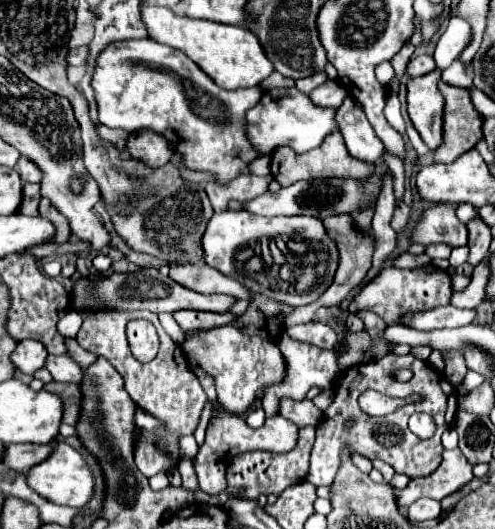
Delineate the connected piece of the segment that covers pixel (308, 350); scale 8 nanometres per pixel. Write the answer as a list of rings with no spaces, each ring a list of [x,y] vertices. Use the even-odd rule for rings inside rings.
[[[285,331],[280,335],[277,344],[285,358],[285,362],[287,362],[287,370],[285,380],[281,384],[266,388],[265,396],[261,398],[261,404],[263,404],[263,410],[267,412],[267,416],[275,416],[277,414],[277,406],[279,406],[282,397],[288,396],[295,400],[302,400],[313,386],[329,389],[341,372],[336,364],[334,350],[320,349],[314,345],[295,341]]]

